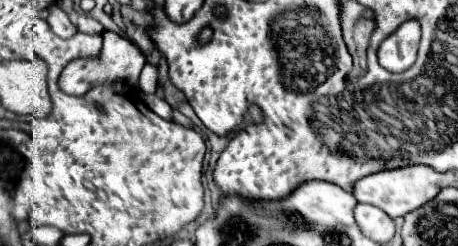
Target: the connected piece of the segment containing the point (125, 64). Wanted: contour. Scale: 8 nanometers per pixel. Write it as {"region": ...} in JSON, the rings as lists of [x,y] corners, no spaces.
{"region":[[[104,31],[103,45],[99,57],[70,62],[62,71],[58,84],[65,93],[73,96],[82,96],[86,91],[90,91],[94,85],[106,83],[106,81],[126,81],[126,83],[136,87],[144,63],[146,63],[146,57],[142,55],[142,51],[134,43],[130,43],[128,39],[120,37],[115,32]]]}

